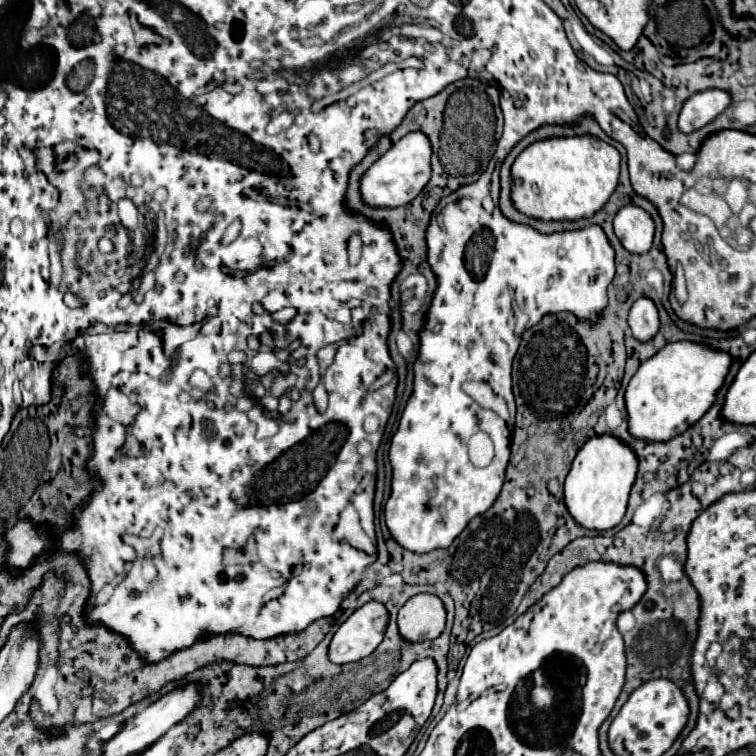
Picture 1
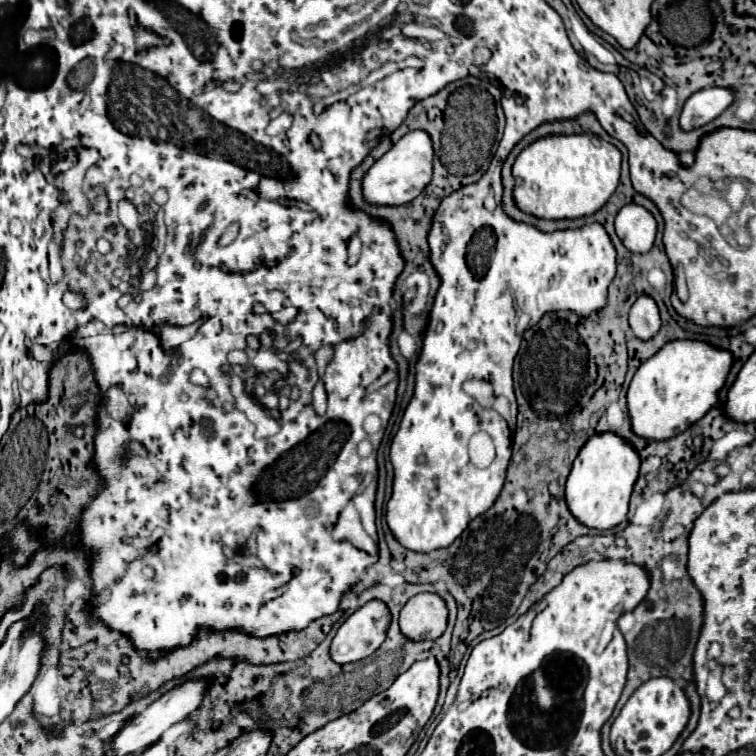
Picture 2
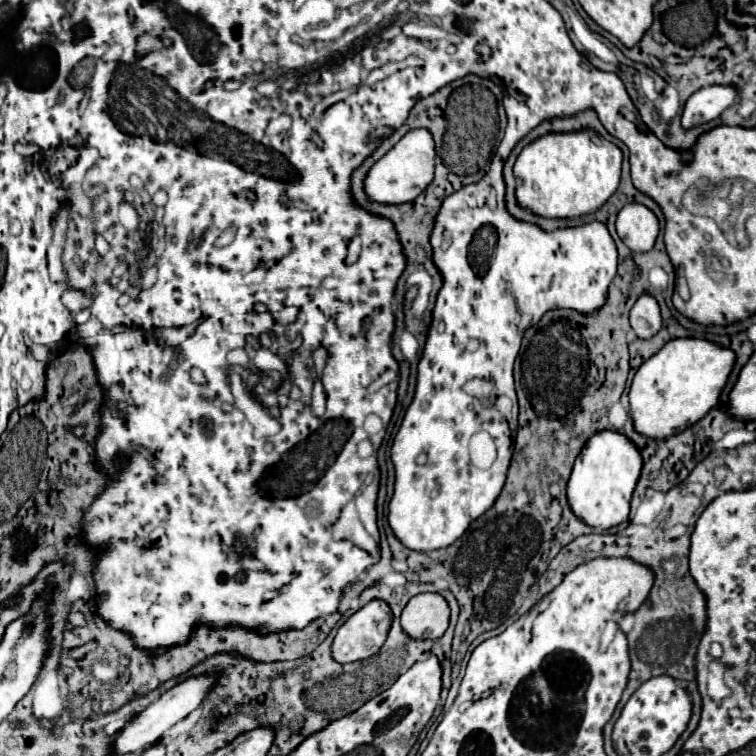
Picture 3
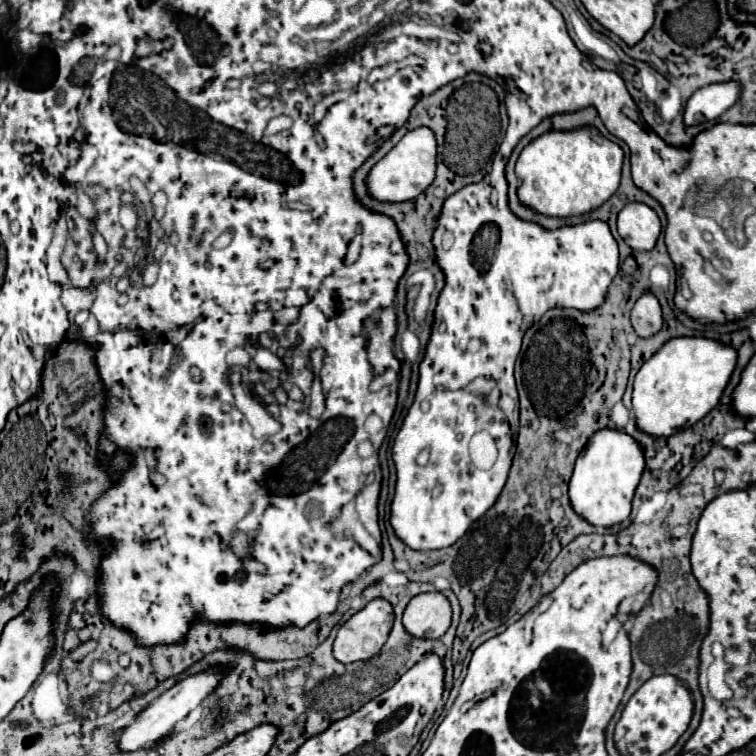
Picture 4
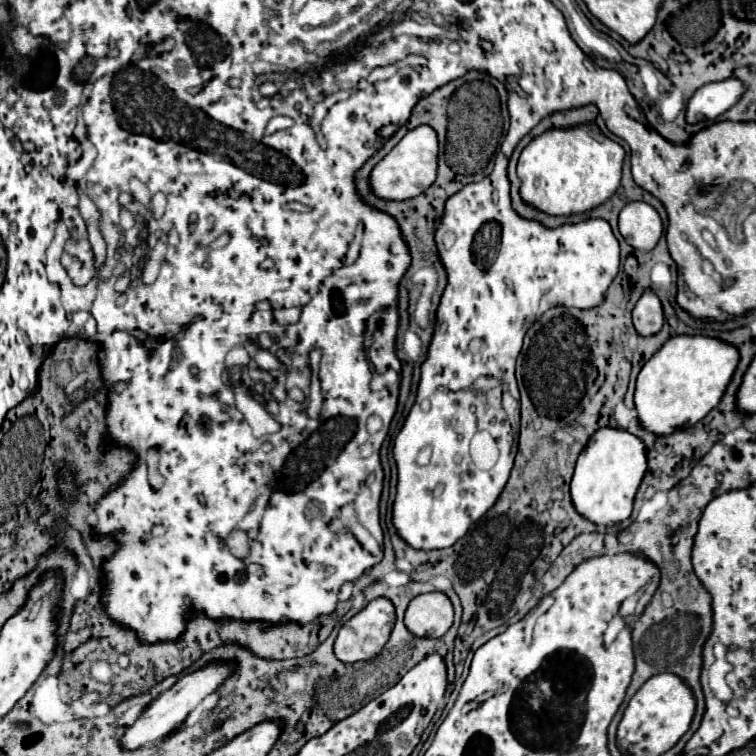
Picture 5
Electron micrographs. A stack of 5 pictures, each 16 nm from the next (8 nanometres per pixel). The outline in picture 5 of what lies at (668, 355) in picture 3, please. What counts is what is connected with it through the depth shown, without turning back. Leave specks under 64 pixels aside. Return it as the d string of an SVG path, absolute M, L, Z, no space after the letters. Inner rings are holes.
M672 336L642 368L636 380L634 404L642 424L668 434L700 422L722 400L740 362L740 350L720 338L708 336Z

